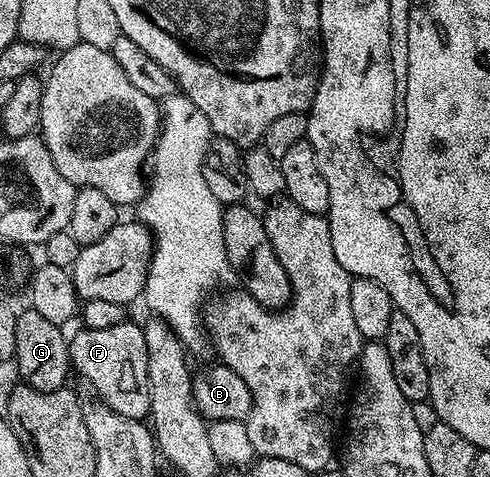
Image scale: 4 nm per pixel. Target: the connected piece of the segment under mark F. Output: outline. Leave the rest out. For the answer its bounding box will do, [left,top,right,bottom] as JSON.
[69,319,149,420]

